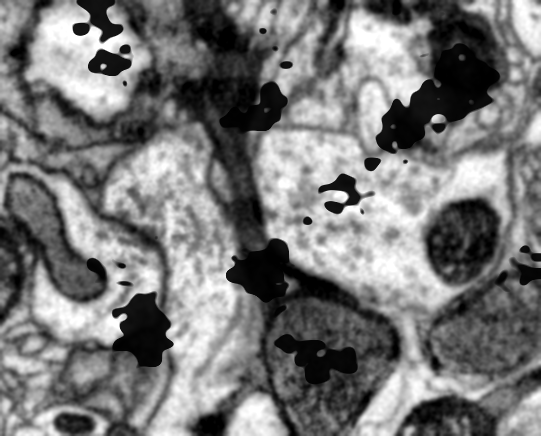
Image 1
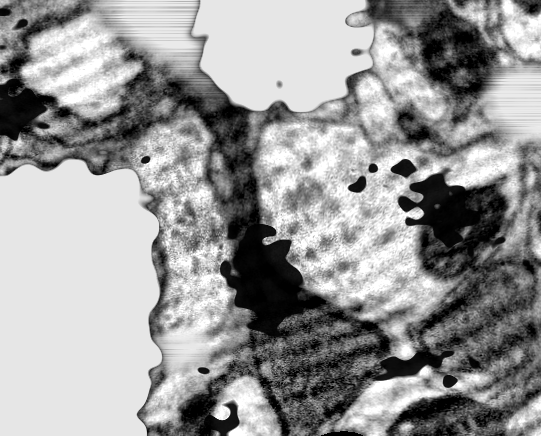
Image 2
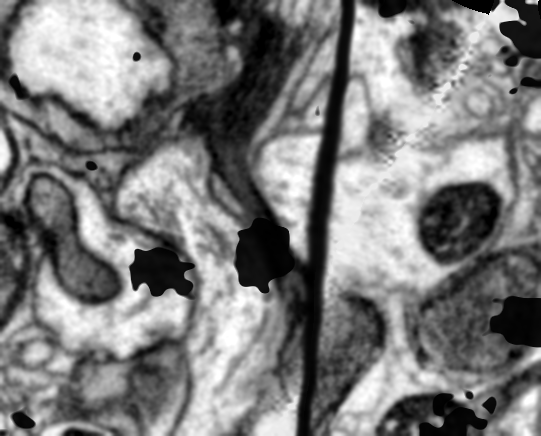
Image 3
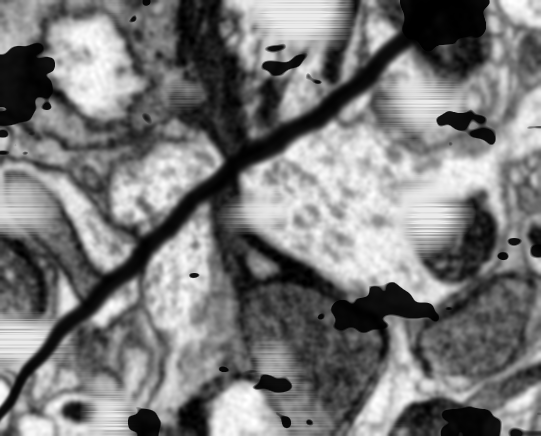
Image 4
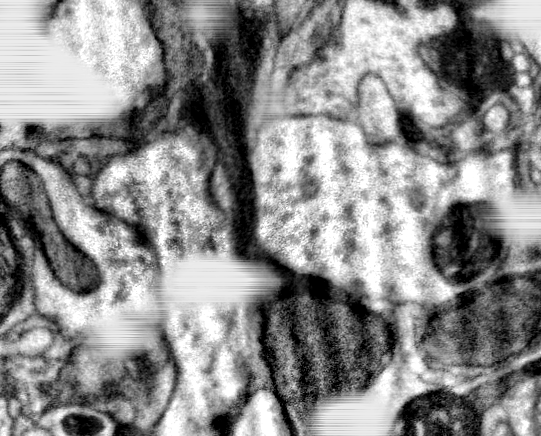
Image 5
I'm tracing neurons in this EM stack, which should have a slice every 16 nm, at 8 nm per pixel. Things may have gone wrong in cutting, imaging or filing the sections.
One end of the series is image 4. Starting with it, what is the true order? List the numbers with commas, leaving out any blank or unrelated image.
4, 2, 1, 3, 5

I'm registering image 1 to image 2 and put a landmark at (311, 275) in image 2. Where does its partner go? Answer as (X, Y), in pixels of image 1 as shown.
(325, 261)

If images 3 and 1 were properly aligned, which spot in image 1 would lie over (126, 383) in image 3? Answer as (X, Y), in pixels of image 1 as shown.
(112, 366)

